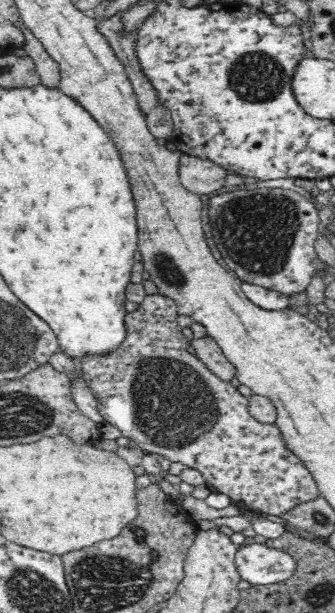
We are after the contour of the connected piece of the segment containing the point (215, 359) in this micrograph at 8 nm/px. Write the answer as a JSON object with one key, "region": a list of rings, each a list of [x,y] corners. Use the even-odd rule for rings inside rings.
{"region":[[[208,335],[199,339],[192,338],[189,340],[189,345],[195,348],[195,355],[211,373],[214,373],[214,376],[226,382],[235,377],[234,365],[224,356],[218,343]]]}

